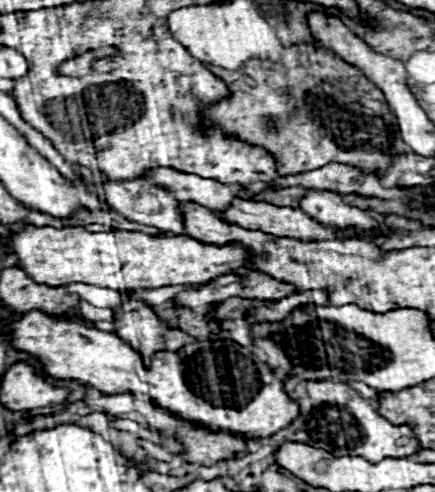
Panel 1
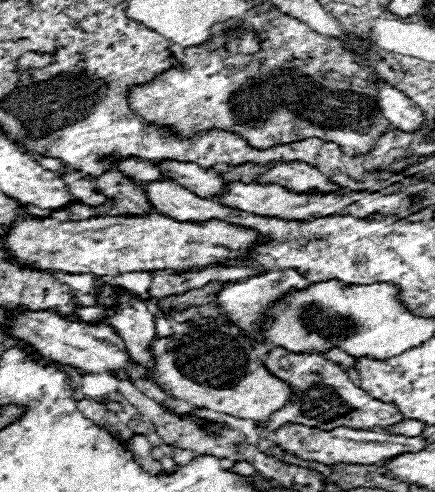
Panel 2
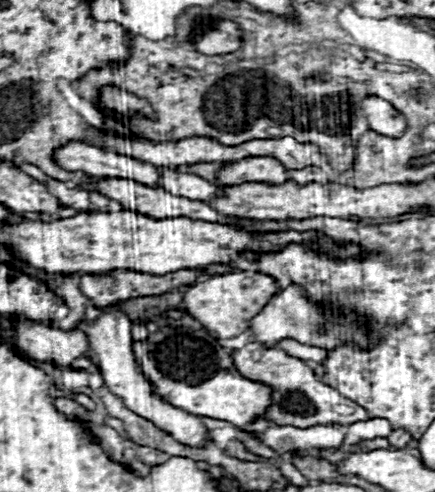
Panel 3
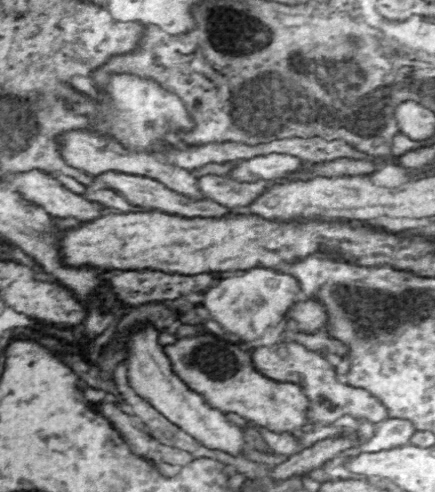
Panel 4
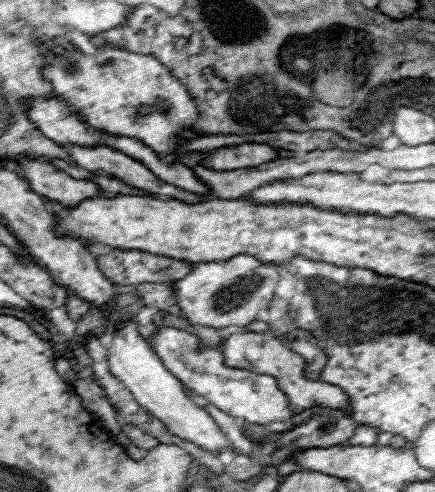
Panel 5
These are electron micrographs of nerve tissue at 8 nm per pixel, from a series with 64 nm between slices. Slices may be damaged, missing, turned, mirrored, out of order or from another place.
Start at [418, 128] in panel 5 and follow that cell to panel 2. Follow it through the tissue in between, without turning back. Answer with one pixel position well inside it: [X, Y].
[401, 112]

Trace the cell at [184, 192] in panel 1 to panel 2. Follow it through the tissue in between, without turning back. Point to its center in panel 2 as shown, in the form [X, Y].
[204, 184]

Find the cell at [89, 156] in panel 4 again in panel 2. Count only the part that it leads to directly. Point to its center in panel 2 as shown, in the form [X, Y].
[141, 171]

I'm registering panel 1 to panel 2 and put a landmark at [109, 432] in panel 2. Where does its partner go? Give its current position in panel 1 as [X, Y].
[119, 445]

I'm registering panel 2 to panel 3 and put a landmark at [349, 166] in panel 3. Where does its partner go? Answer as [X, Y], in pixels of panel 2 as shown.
[375, 166]

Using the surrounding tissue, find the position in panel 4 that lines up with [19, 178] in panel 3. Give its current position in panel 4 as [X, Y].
[46, 179]

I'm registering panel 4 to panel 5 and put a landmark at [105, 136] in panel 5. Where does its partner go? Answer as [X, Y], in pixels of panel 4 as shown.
[113, 155]

